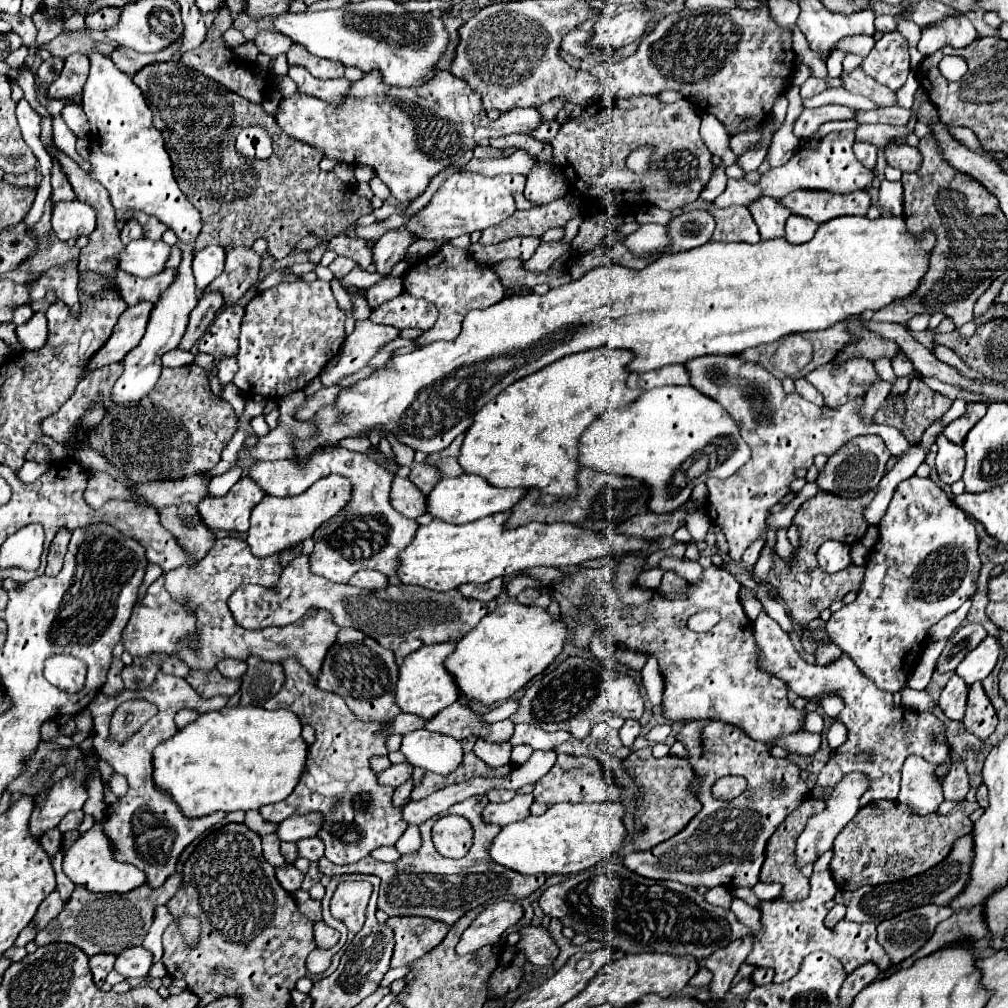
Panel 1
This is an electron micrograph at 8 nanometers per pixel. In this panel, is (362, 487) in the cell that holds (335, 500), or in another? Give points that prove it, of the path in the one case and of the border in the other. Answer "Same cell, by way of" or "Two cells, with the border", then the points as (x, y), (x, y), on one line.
Two cells, with the border (313, 533), (331, 517), (342, 511), (352, 495), (352, 483), (348, 478), (341, 477), (339, 474), (330, 474), (323, 477)

